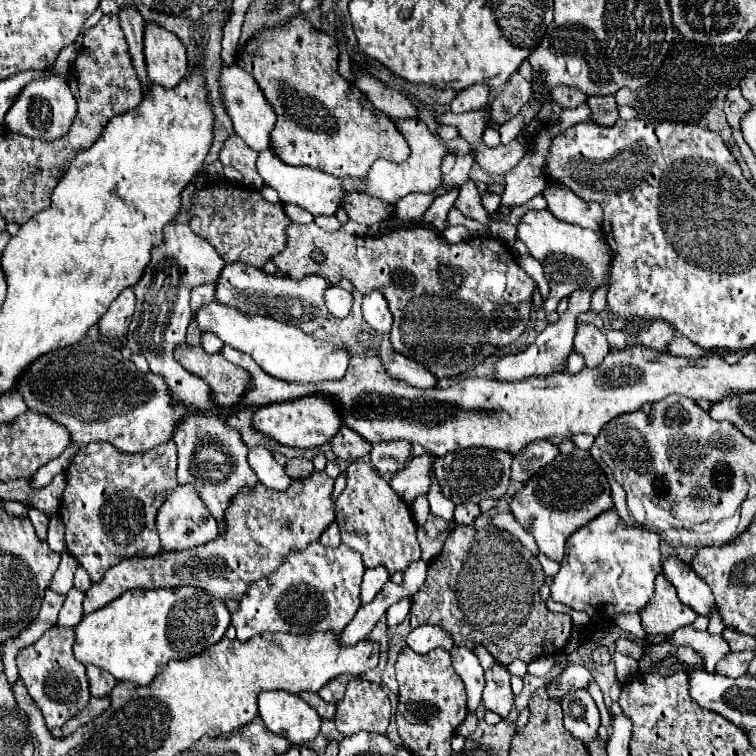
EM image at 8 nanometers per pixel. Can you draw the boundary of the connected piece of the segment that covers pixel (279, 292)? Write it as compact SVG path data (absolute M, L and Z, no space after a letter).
M226 263L216 279L216 301L228 307L236 307L238 311L244 311L248 315L268 315L276 321L292 323L294 327L300 327L306 335L312 335L326 323L326 317L330 315L324 303L326 289L328 283L318 275L290 279L284 275L268 275L262 269L246 263Z

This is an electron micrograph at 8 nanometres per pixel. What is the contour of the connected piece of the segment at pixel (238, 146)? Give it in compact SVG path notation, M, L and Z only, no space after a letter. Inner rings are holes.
M230 135L220 149L220 161L224 167L234 167L242 173L244 186L250 191L260 191L264 182L256 169L257 152L238 137Z

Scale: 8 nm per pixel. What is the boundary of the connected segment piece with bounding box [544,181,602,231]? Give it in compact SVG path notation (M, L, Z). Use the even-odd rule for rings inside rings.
M548 181L544 189L544 197L548 201L548 211L566 223L580 225L592 231L598 231L602 227L602 207L596 203L582 201L566 187L560 187L560 183Z

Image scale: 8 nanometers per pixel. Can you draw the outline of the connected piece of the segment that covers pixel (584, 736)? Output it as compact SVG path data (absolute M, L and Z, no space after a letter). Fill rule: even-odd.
M586 689L570 691L562 699L562 711L564 711L564 727L570 731L570 735L582 743L590 743L598 735L600 727L600 713Z

